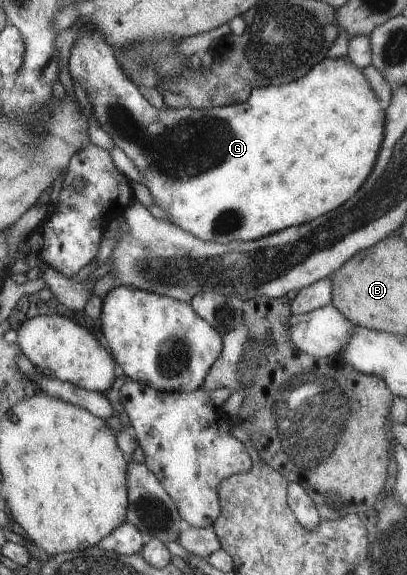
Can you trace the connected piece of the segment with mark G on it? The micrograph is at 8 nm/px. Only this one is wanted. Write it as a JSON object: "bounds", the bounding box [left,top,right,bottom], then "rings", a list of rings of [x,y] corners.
{"bounds":[66,28,385,244],"rings":[[[82,28],[77,33],[77,40],[74,40],[66,61],[67,81],[76,80],[76,83],[84,89],[95,121],[109,135],[114,145],[122,149],[140,171],[143,177],[141,183],[147,187],[155,205],[170,216],[172,224],[194,234],[194,237],[202,241],[225,244],[231,241],[255,240],[293,225],[305,224],[344,204],[360,189],[372,171],[383,138],[385,111],[382,103],[375,96],[374,89],[367,82],[365,74],[358,66],[348,61],[347,57],[325,58],[310,68],[304,76],[282,85],[256,87],[243,102],[237,104],[211,108],[169,108],[166,106],[155,108],[149,104],[149,101],[146,101],[137,86],[125,76],[121,66],[117,64],[113,50],[98,30]]]}

